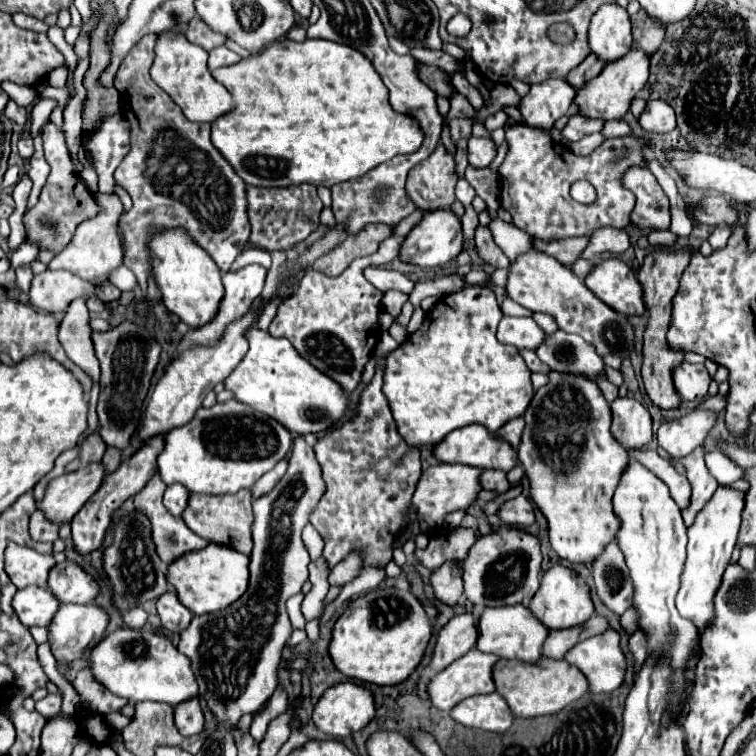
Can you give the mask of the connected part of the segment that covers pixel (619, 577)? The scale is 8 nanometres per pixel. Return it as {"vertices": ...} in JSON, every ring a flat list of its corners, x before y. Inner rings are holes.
{"vertices":[[610,543,606,551,592,563,592,575,600,601,616,615,632,607,632,583,628,567,618,543]]}

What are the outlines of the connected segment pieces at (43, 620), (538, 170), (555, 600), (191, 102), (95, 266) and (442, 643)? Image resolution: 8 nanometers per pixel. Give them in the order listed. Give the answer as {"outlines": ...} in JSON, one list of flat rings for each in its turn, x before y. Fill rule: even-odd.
{"outlines":[[[24,587,16,591,12,599,12,607,22,625,34,627,34,625,48,625,48,621,58,611,60,603,52,597,48,589]],[[522,125,504,129,510,149,498,169,502,177,500,201,502,209,512,215,516,227,540,241,580,237,606,225,616,229,628,227,630,211,634,209,636,199,634,193,622,185,622,177,632,167,646,167,648,159,644,149,652,147,652,141,636,135,612,137,590,155,580,157,570,149,564,149,564,145,552,141,542,129,528,129],[580,179,588,181,596,189,596,201,590,205,574,203,570,197,570,185]],[[556,565,542,575,540,589,530,601,530,611,534,611,534,617,542,621,548,629,566,629,590,619,594,615,594,605,590,599,590,589,582,581,582,577,576,575,572,569]],[[162,33,156,43,156,59,150,69,152,79,156,85,160,85,172,101,182,109,186,119,194,123,214,123,218,117,230,113,234,109,232,95,212,77,212,73,206,67,208,53,190,43,182,33]],[[96,193,96,203,102,207,102,213,96,215,90,221,82,221,76,229,76,235,72,237,72,241,68,243,68,247,56,255,48,269,66,269,94,285,100,285,108,279,108,275,122,265,122,245,120,245,120,237,116,233,118,229,118,217,122,215,124,207,122,201,116,193]],[[462,613,452,617,436,635,430,669,442,671,452,661,466,655,476,643,476,613]]]}

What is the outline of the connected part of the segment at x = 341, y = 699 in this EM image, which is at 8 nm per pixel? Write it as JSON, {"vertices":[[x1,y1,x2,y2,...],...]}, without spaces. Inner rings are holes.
{"vertices":[[344,681,344,683,338,683,338,685,332,685,328,687,322,697,318,699,316,707,314,707,314,723,316,727,330,735,330,737,336,737,336,739,342,739,342,737,350,737,354,735,356,731,364,729,374,717,374,699,372,699,372,693,352,681]]}

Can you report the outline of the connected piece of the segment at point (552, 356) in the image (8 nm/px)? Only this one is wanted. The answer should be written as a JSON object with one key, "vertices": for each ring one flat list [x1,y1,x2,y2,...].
{"vertices":[[558,329,542,341,536,353,556,373,586,377,594,383,606,379,604,359,580,335]]}

